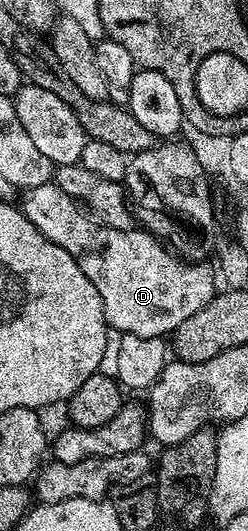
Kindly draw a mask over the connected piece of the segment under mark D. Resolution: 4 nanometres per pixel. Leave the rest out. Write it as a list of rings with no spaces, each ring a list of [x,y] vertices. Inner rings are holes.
[[[50,181],[48,183],[44,183],[43,185],[35,185],[34,187],[28,188],[24,192],[25,195],[19,200],[19,206],[22,213],[27,217],[27,221],[31,221],[31,225],[35,225],[35,229],[39,229],[39,233],[43,233],[43,237],[47,237],[47,241],[55,241],[55,245],[59,245],[59,249],[67,249],[67,253],[71,253],[71,257],[75,257],[75,261],[79,265],[79,269],[83,269],[83,273],[87,273],[87,277],[91,281],[91,285],[95,285],[95,289],[99,289],[99,297],[103,301],[103,313],[105,314],[105,322],[109,324],[110,328],[113,328],[117,331],[120,331],[123,335],[134,335],[135,337],[155,337],[156,339],[160,339],[162,337],[172,336],[173,332],[177,330],[179,325],[183,325],[183,321],[187,321],[187,317],[191,317],[195,313],[199,313],[199,309],[203,309],[203,305],[207,305],[211,300],[213,300],[213,296],[215,294],[215,288],[213,288],[213,273],[215,277],[215,271],[208,262],[205,261],[186,261],[181,258],[180,255],[174,253],[162,240],[158,239],[155,235],[150,235],[148,231],[144,229],[130,229],[128,231],[124,231],[123,229],[115,229],[114,227],[107,227],[103,223],[98,223],[96,219],[92,218],[90,212],[88,210],[83,209],[82,204],[78,202],[76,199],[72,199],[67,193],[63,193],[63,189],[59,189],[56,185],[56,182]]]

